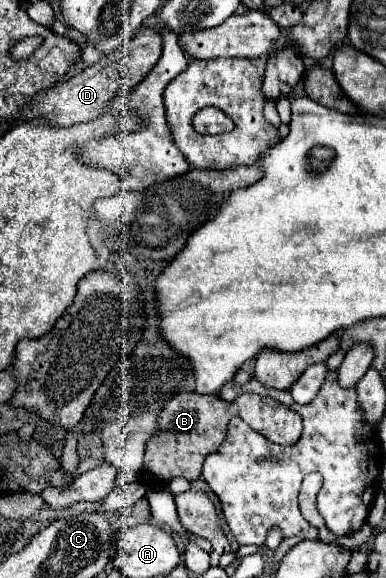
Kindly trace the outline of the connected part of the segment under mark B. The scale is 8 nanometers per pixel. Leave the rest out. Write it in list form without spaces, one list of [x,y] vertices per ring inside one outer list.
[[[183,392],[171,398],[159,414],[159,434],[147,442],[143,478],[157,482],[169,482],[175,476],[187,478],[189,482],[197,480],[205,458],[223,444],[223,438],[227,438],[227,424],[235,414],[237,408],[217,394],[203,396],[197,392]]]

